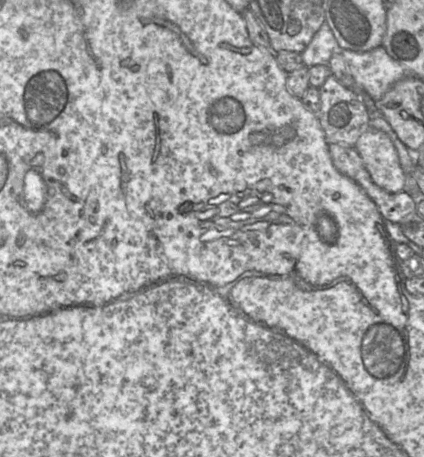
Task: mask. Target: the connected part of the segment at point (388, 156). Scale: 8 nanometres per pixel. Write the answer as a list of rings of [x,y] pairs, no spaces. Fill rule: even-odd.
[[[368,127],[354,148],[377,186],[390,193],[404,190],[407,174],[400,165],[393,142],[385,132]]]

